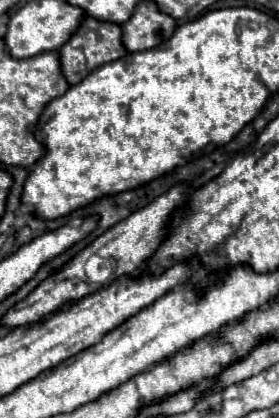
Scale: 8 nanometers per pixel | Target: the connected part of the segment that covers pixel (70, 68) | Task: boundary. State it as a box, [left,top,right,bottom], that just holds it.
[60,17,128,85]

